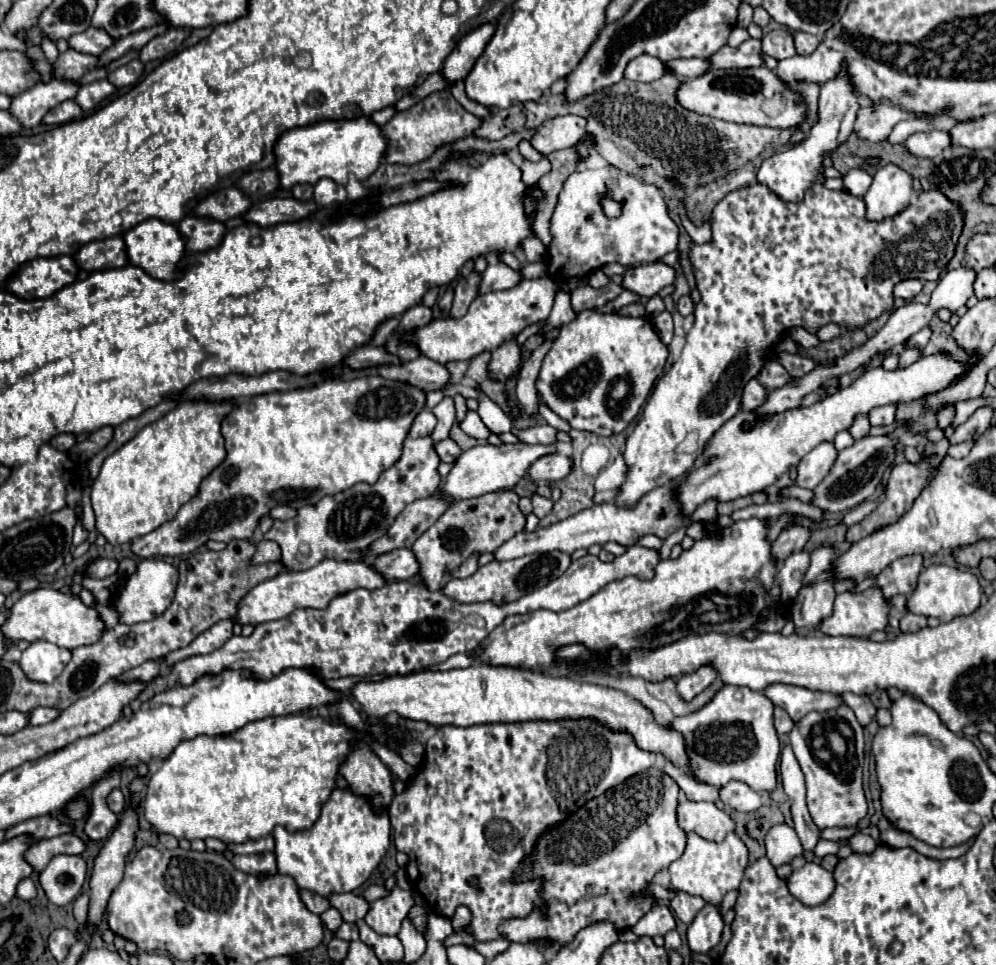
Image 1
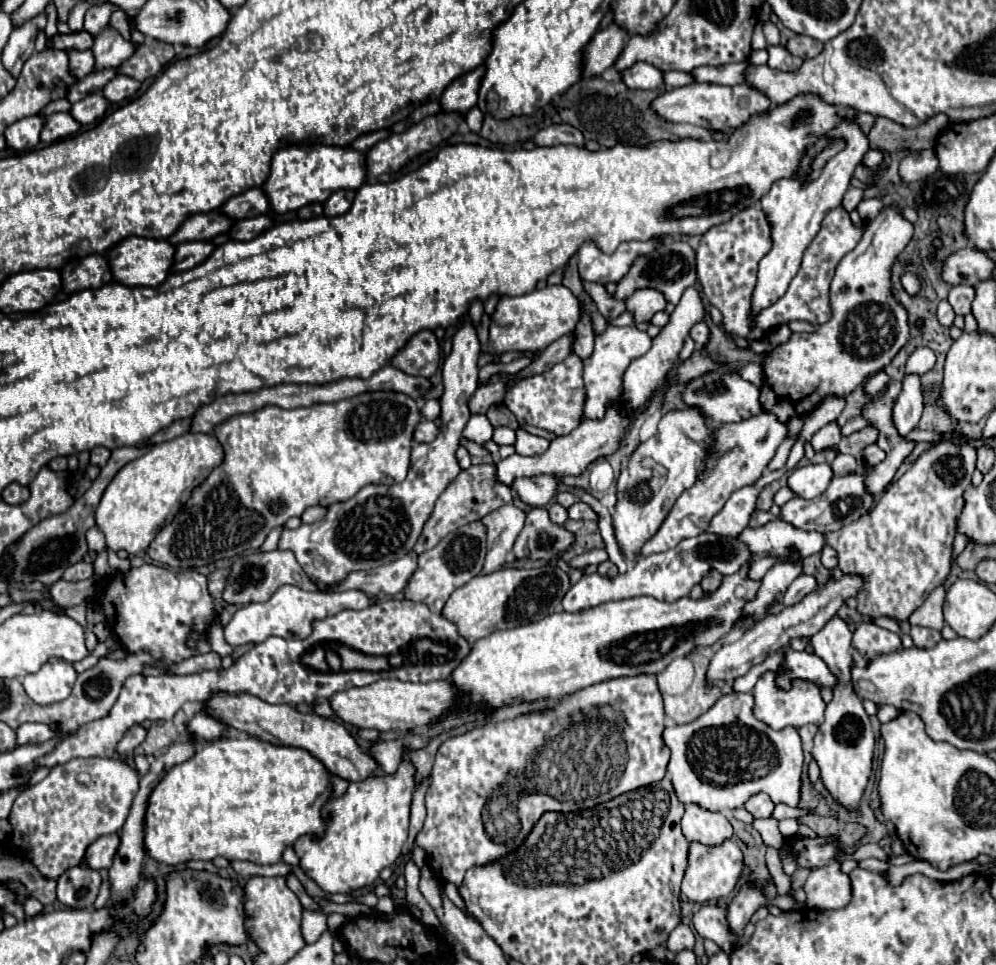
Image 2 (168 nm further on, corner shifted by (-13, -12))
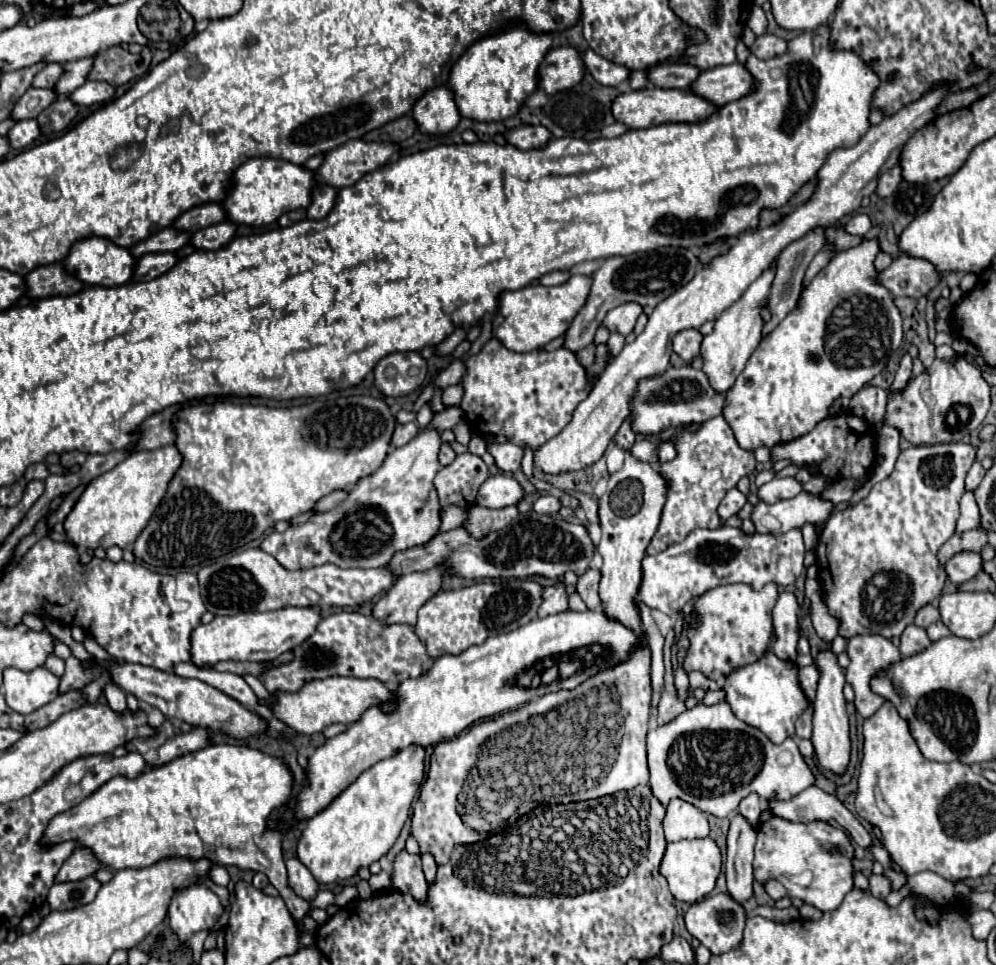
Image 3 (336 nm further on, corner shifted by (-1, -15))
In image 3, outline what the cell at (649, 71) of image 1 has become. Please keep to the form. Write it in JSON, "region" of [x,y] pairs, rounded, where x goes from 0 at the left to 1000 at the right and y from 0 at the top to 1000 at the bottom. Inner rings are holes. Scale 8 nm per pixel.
{"region":[[[591,51],[585,57],[585,63],[587,63],[589,74],[595,78],[595,82],[599,82],[599,86],[603,86],[603,88],[619,90],[621,86],[630,84],[632,78],[634,78],[634,74],[630,69],[623,69],[615,63],[609,63],[607,59],[599,57],[595,51]]]}

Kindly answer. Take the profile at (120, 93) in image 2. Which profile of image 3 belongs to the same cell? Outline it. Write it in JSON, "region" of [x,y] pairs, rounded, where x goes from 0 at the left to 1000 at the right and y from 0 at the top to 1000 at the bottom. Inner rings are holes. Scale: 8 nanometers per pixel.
{"region":[[[87,84],[85,88],[77,90],[69,103],[77,107],[79,111],[91,111],[91,109],[103,109],[109,107],[115,101],[115,90],[111,86],[103,84]]]}

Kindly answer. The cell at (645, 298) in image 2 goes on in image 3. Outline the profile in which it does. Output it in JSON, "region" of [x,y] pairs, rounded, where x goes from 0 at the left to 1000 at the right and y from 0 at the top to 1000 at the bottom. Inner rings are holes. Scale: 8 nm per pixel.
{"region":[[[626,314],[623,318],[617,318],[615,322],[609,324],[605,337],[611,343],[621,343],[626,347],[632,347],[644,324],[646,324],[646,318],[642,314]]]}

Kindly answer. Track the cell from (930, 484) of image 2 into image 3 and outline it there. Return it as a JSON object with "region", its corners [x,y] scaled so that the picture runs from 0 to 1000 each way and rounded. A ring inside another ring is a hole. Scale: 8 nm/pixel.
{"region":[[[941,459],[913,463],[903,469],[897,490],[885,501],[877,503],[872,513],[858,525],[838,532],[818,567],[822,588],[822,606],[826,625],[832,635],[844,644],[842,658],[854,662],[862,656],[881,656],[891,662],[903,660],[911,648],[917,646],[919,635],[945,617],[951,600],[941,581],[947,563],[957,556],[959,540],[963,536],[963,517],[969,509],[969,492],[977,482],[981,463],[975,459]]]}

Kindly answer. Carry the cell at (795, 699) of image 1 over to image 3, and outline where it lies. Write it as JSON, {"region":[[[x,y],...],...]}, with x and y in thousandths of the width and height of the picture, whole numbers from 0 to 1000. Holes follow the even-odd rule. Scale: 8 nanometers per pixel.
{"region":[[[770,677],[762,685],[744,691],[740,697],[730,699],[728,710],[730,728],[740,745],[766,758],[776,770],[786,770],[798,762],[798,747],[812,735],[812,726],[806,720],[800,704],[800,689],[782,683],[778,677]]]}

